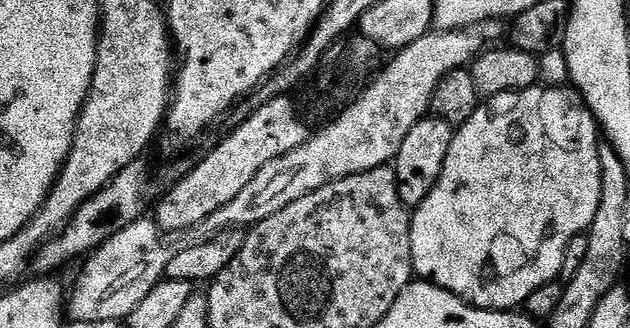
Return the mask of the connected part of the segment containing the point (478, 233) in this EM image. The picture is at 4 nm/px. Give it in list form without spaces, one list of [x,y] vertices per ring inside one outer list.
[[[536,86],[526,88],[514,97],[515,105],[494,116],[486,112],[486,107],[479,107],[469,118],[469,122],[455,128],[455,137],[449,146],[449,154],[445,154],[445,166],[441,170],[441,178],[429,190],[429,198],[421,202],[411,212],[411,249],[413,250],[414,275],[443,288],[447,292],[459,296],[473,308],[489,308],[492,312],[505,312],[526,305],[529,294],[560,275],[561,262],[565,258],[569,242],[577,235],[586,233],[591,227],[593,218],[597,218],[597,206],[601,206],[601,158],[599,145],[601,129],[591,113],[591,109],[583,103],[583,97],[570,87],[553,88]]]

